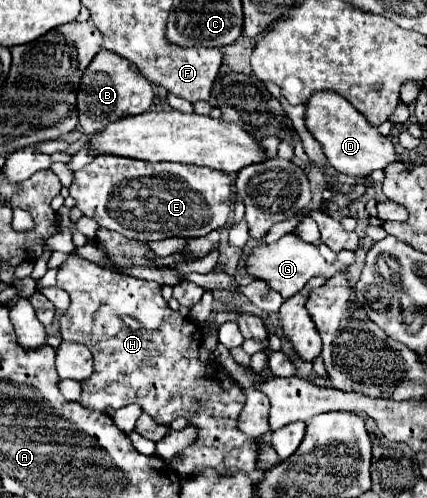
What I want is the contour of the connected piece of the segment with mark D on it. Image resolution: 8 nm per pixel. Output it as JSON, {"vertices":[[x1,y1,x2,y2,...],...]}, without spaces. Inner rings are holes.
{"vertices":[[315,92,305,102,305,128,311,132,311,136,321,144,323,154,327,156,329,164,347,176,353,178,365,178,375,170,387,168,391,162,395,162,395,146,387,136,381,136,377,128,367,124,365,116,353,108,351,102,347,102,343,96,337,96,335,92]]}

